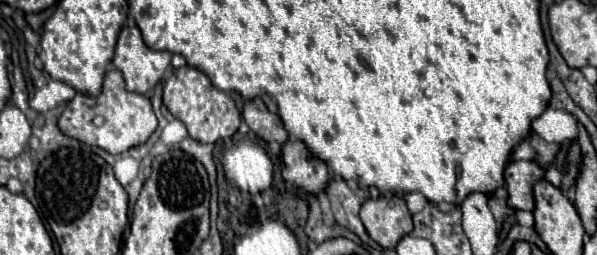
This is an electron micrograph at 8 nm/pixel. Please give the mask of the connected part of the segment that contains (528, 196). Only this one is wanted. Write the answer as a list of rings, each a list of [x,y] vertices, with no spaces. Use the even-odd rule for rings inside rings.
[[[512,161],[504,169],[504,181],[508,189],[508,207],[534,209],[532,185],[544,177],[544,169],[534,161]]]

